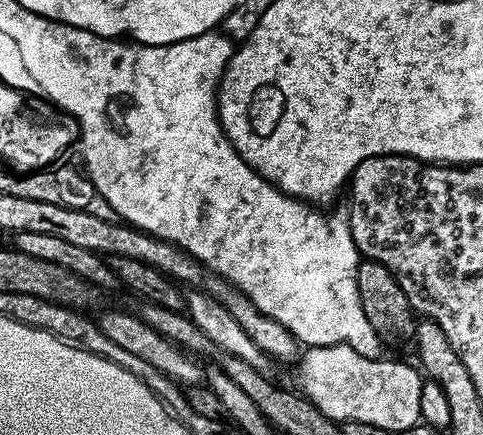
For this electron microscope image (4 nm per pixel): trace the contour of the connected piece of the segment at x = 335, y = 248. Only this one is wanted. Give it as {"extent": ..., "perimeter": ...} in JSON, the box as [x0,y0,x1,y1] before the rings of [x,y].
{"extent":[40,21,383,358],"perimeter":[[[54,21],[54,54],[52,62],[46,64],[40,81],[45,90],[50,91],[62,106],[67,107],[78,121],[78,130],[82,134],[82,158],[85,173],[89,175],[92,184],[98,189],[98,194],[115,209],[123,223],[135,226],[154,238],[163,238],[194,257],[206,267],[207,271],[219,274],[221,278],[231,282],[233,286],[243,290],[272,320],[284,324],[288,332],[292,332],[299,343],[311,346],[351,346],[369,358],[379,357],[383,353],[378,331],[368,324],[368,316],[364,316],[364,308],[360,304],[358,291],[358,263],[360,255],[352,240],[350,231],[350,215],[345,209],[335,214],[321,214],[321,209],[301,198],[291,198],[277,190],[270,182],[264,181],[254,169],[236,152],[236,148],[226,138],[222,125],[218,123],[218,108],[216,95],[218,83],[222,80],[222,72],[230,61],[232,53],[231,39],[225,33],[211,32],[195,38],[185,38],[167,46],[143,46],[133,40],[115,40],[102,38],[79,26],[69,26],[66,22]]]}

